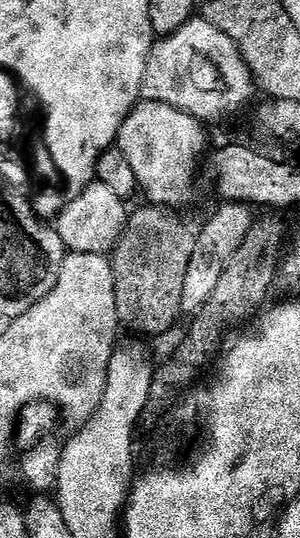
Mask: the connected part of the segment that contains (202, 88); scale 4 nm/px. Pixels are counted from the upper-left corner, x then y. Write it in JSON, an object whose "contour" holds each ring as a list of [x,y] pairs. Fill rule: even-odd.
{"contour":[[[193,19],[185,23],[185,25],[183,25],[183,27],[181,27],[174,35],[157,40],[155,44],[153,44],[150,55],[148,56],[148,62],[146,63],[146,71],[142,75],[142,91],[140,92],[140,95],[143,100],[169,105],[178,111],[182,111],[186,115],[196,118],[196,120],[201,123],[209,123],[208,121],[220,121],[223,117],[232,117],[235,113],[242,112],[243,109],[251,103],[252,96],[257,96],[257,93],[256,82],[252,80],[252,72],[246,67],[246,63],[242,59],[242,55],[238,51],[236,44],[234,44],[226,35],[222,35],[222,33],[218,31],[216,27],[209,24],[208,21]]]}

